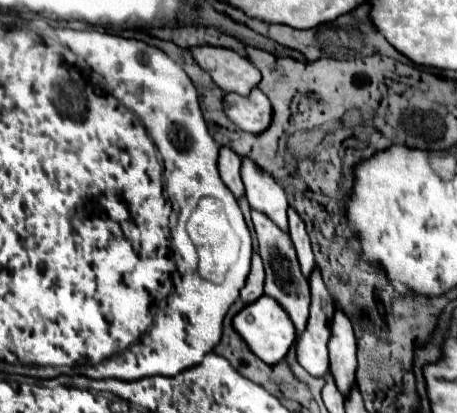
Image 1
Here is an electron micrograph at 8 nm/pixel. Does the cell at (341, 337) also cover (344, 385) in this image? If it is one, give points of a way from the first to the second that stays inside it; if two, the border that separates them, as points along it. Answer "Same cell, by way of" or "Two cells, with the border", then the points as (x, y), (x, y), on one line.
Same cell, by way of (338, 361)

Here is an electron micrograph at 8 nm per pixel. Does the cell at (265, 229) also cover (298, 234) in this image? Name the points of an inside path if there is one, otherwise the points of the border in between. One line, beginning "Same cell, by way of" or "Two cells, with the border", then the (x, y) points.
Two cells, with the border (288, 231), (291, 242), (294, 244), (297, 253), (297, 258), (299, 261), (299, 266), (302, 275), (307, 280), (309, 280)

